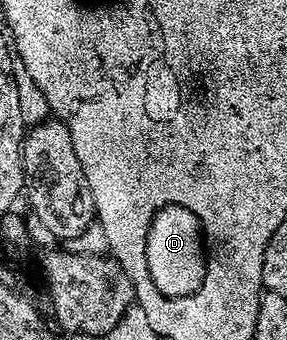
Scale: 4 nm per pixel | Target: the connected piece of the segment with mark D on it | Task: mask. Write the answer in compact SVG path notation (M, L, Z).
M179 205L158 210L146 240L149 274L156 289L166 297L187 297L198 292L206 278L206 253L201 222L194 213Z

